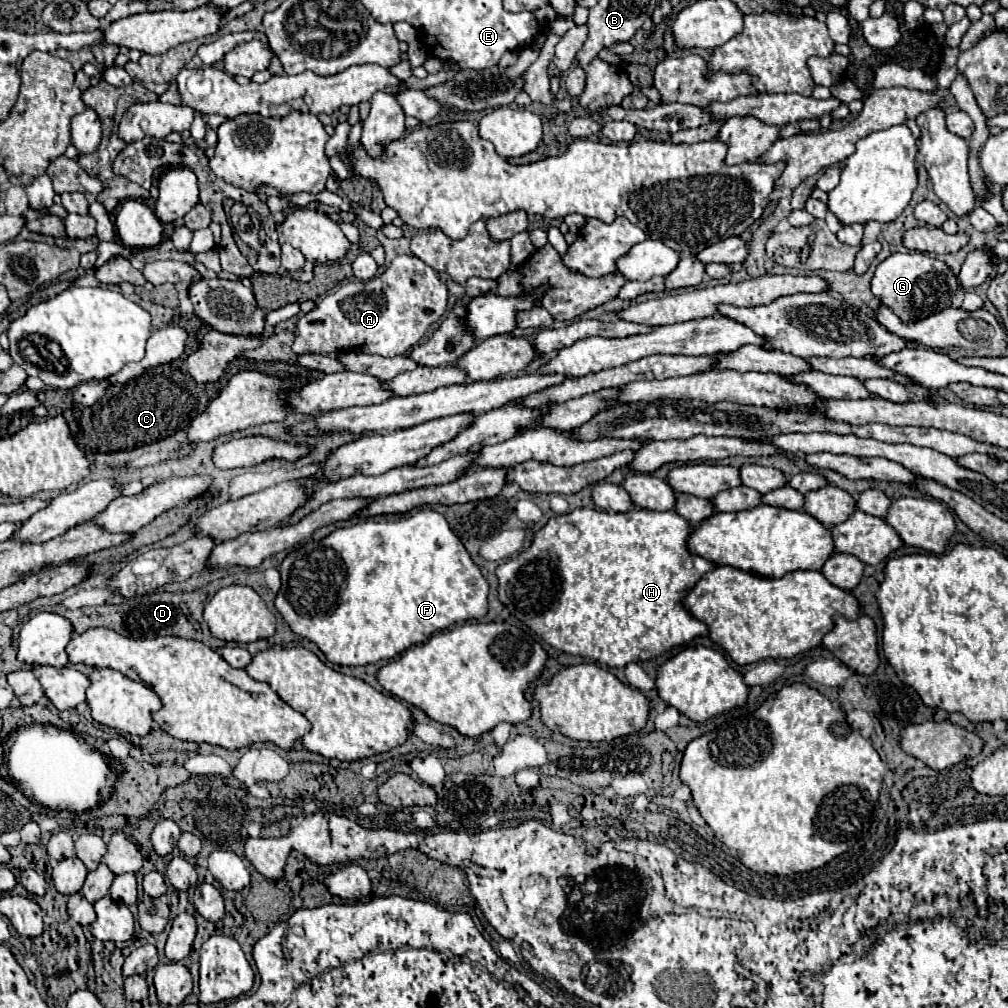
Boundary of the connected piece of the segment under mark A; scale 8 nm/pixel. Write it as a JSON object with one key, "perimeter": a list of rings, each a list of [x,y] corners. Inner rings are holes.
{"perimeter":[[[397,255],[383,275],[369,281],[347,281],[335,293],[327,295],[317,309],[297,321],[293,353],[343,353],[363,351],[383,357],[407,353],[425,331],[447,309],[449,291],[435,269],[411,255]]]}

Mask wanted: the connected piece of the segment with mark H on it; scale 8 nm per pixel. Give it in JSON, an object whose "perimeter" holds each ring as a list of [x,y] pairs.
{"perimeter":[[[633,507],[631,511],[625,513],[609,513],[609,511],[597,511],[597,509],[575,509],[571,513],[563,513],[563,515],[553,515],[543,529],[539,529],[531,541],[531,545],[521,551],[517,557],[511,557],[507,561],[503,561],[497,567],[497,577],[499,577],[499,601],[511,609],[511,615],[517,617],[521,623],[525,623],[535,635],[539,635],[545,643],[553,645],[555,649],[563,651],[563,653],[571,653],[571,655],[581,655],[587,659],[593,659],[605,667],[625,667],[627,663],[635,663],[635,661],[647,661],[653,659],[677,645],[685,645],[689,643],[693,637],[707,633],[707,625],[697,621],[695,617],[689,615],[689,611],[681,605],[683,595],[711,569],[715,569],[713,563],[691,555],[687,549],[687,539],[691,533],[691,525],[679,517],[675,511],[647,511],[641,507]]]}

